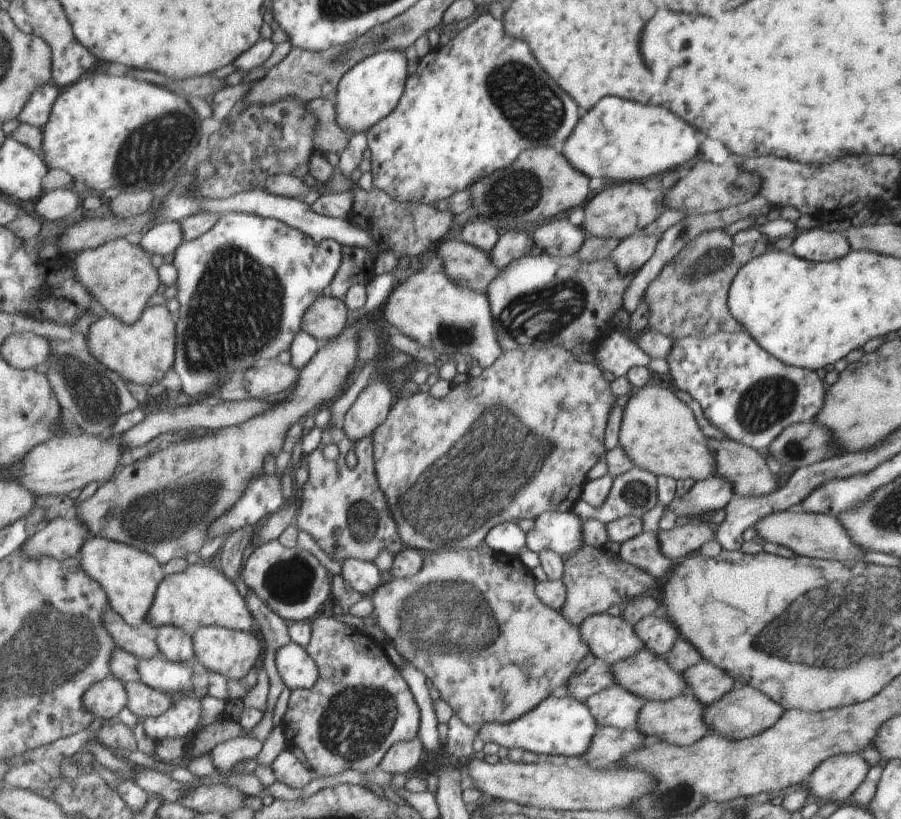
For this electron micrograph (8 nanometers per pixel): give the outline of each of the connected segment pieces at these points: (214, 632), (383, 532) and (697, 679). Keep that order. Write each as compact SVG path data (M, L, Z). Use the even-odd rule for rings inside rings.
M211 625L210 627L201 627L192 634L194 653L198 656L198 661L213 672L222 674L226 679L242 679L249 675L252 666L260 658L262 646L260 640L250 634L250 631L238 631L228 627Z
M326 427L318 447L304 460L308 467L308 480L302 487L297 527L299 531L310 534L330 559L341 564L349 559L373 562L380 552L387 551L394 556L404 549L395 520L386 504L386 496L376 478L372 434L352 442L344 430ZM328 444L342 449L338 458L324 457L322 450Z
M706 659L683 671L682 680L686 680L686 690L697 696L698 702L704 706L720 700L734 686L730 674Z

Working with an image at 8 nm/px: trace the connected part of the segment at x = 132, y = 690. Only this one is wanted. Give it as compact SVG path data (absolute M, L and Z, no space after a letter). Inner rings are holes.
M140 680L125 683L127 706L139 718L158 717L175 705L175 695L153 690Z

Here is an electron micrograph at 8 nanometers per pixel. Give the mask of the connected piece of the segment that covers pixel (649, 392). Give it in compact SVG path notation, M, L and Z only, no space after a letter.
M646 384L631 395L624 408L618 445L632 464L654 476L679 479L706 480L714 475L716 460L706 444L707 436L700 430L694 412L676 396L676 392L662 384Z

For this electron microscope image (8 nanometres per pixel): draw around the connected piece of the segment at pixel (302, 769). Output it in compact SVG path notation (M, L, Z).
M287 747L271 766L277 780L293 789L302 789L317 777L314 770L308 770L306 764L302 764L294 756L290 747Z

